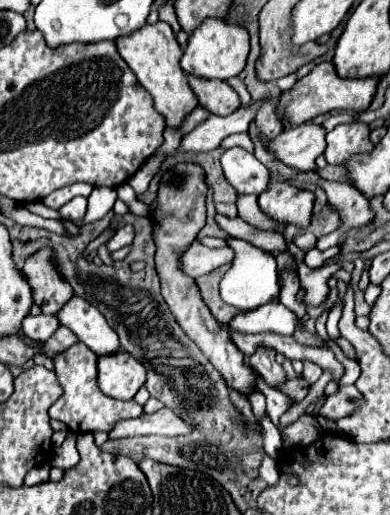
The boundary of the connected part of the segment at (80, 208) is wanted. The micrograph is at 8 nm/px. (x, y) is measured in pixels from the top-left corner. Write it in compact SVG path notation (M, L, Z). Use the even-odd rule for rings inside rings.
M74 197L72 201L68 201L66 205L60 207L60 213L64 219L68 221L78 221L84 217L86 213L86 197Z

